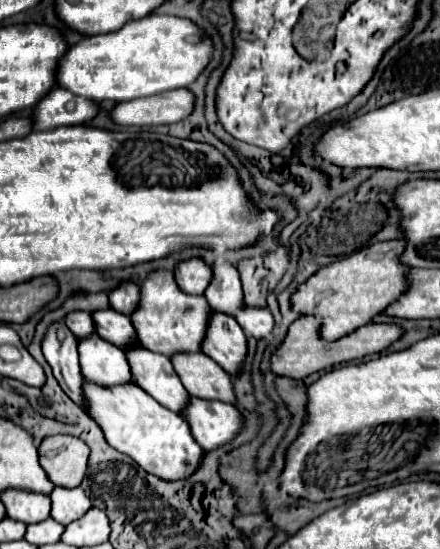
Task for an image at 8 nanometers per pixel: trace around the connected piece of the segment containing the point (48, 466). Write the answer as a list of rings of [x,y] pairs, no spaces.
[[[53,435],[45,437],[39,451],[39,463],[45,469],[47,477],[55,487],[79,487],[87,471],[89,447],[77,437],[71,435]]]

